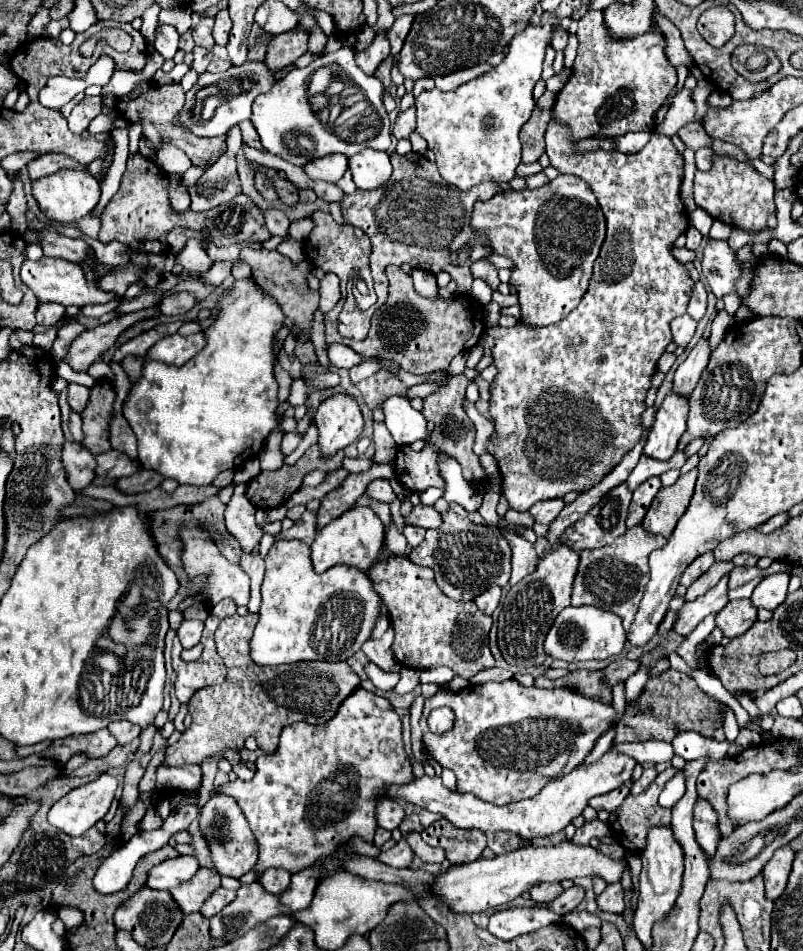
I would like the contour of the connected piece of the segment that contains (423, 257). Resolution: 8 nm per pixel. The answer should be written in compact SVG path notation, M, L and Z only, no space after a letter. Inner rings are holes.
M393 152L391 164L393 164L393 174L387 184L371 192L357 190L355 194L345 194L341 202L345 222L359 226L371 238L371 246L373 246L371 274L379 296L377 304L371 306L369 310L361 310L353 294L347 296L347 302L339 314L339 332L341 336L353 340L363 340L367 336L371 326L371 316L389 294L388 279L385 276L385 268L389 264L407 262L413 268L421 268L431 274L439 274L447 270L451 278L457 282L457 290L461 294L467 294L473 284L469 266L489 254L489 248L485 248L487 242L471 230L469 214L477 200L489 200L493 194L499 192L497 184L483 182L467 192L457 190L451 184L445 184L445 180L441 180L441 174L437 172L437 164L429 162L423 154L417 152L409 152L405 156ZM461 208L465 208L465 218L461 218Z

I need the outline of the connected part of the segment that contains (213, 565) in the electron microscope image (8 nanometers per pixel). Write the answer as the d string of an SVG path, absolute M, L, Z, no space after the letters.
M183 528L181 530L181 538L185 542L185 550L183 550L183 564L185 570L189 572L189 576L197 576L197 574L209 574L209 582L203 590L209 592L209 596L205 598L207 604L217 604L223 598L233 598L239 606L249 602L249 576L241 570L241 566L231 564L221 552L219 548L211 542L211 538L197 530L197 528Z

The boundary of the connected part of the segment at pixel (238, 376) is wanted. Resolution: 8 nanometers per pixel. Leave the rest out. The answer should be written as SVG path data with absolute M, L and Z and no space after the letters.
M247 276L247 278L235 278L231 288L227 288L219 302L217 302L217 308L219 308L219 314L217 318L213 320L213 324L209 328L203 330L203 336L205 336L205 348L193 356L187 364L183 366L169 366L169 364L161 364L161 362L149 362L145 360L145 366L143 366L143 378L129 390L127 398L125 398L125 404L123 404L123 416L127 418L129 426L133 428L135 436L137 436L137 450L139 450L139 460L143 464L143 468L153 468L157 472L161 472L165 478L173 478L177 480L179 484L193 484L193 486L205 486L205 484L211 484L213 478L219 474L219 472L225 472L225 470L237 470L243 462L247 462L249 458L257 456L263 442L267 440L269 432L277 426L277 406L279 406L279 400L277 400L277 390L279 390L279 384L277 384L277 378L275 378L275 364L279 362L277 358L277 350L275 350L275 342L277 342L277 332L285 326L285 314L283 314L283 308L279 306L279 302L275 298L271 298L269 294L265 294L261 290L261 286L255 282L253 276Z

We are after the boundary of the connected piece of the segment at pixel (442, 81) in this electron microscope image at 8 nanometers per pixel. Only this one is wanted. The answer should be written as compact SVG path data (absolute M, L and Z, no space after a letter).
M495 54L495 56L493 56L493 58L489 58L487 62L477 64L477 66L473 66L473 68L457 70L457 72L447 74L447 76L437 76L437 78L435 78L435 86L437 86L439 90L443 90L443 92L455 90L457 86L461 86L461 84L465 84L465 82L469 82L469 80L473 80L473 78L477 78L477 76L485 74L487 70L491 70L495 64L499 64L499 60L501 60L501 56L497 56L497 54Z

